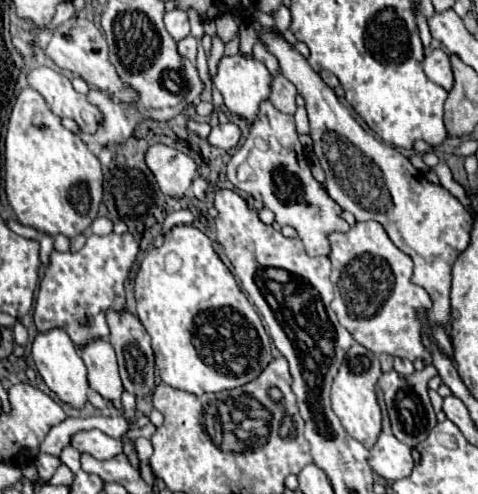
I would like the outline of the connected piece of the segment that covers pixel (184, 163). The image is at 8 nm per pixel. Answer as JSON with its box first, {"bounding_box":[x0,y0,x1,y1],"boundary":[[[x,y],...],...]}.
{"bounding_box":[145,143,197,197],"boundary":[[[157,143],[147,149],[145,163],[165,195],[183,197],[185,193],[189,193],[191,181],[197,173],[197,165],[189,155]]]}

